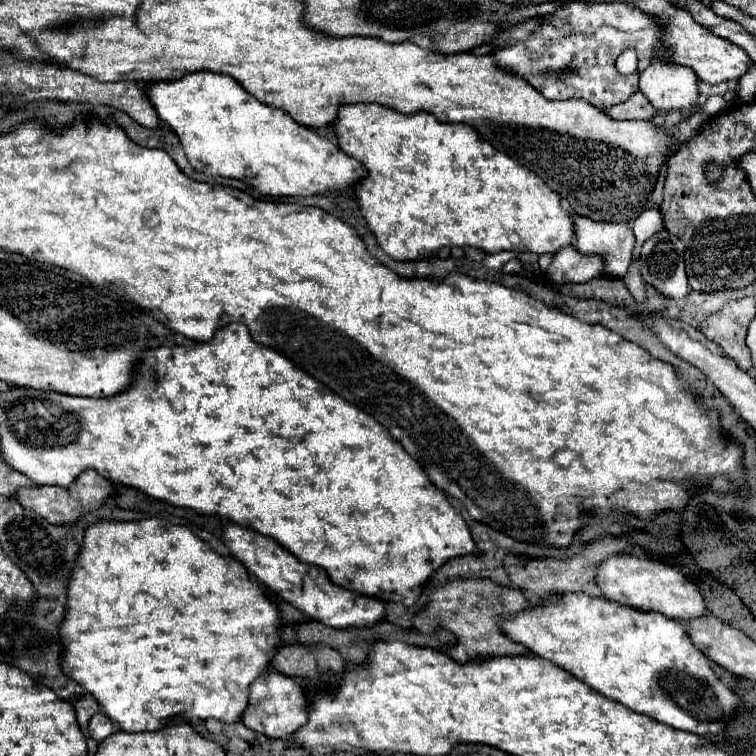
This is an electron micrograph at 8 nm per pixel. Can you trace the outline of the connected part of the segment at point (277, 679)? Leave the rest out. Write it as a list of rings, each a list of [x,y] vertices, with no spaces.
[[[266,672],[250,684],[250,702],[242,716],[242,722],[268,738],[290,738],[300,726],[306,724],[306,698],[302,688],[294,682],[294,678],[284,676],[280,672]]]

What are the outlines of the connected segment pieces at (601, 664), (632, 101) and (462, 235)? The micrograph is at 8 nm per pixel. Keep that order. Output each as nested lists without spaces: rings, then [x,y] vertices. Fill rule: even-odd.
[[[550,594],[542,604],[522,610],[522,614],[516,614],[514,618],[506,618],[506,622],[502,622],[502,632],[514,642],[526,646],[532,654],[574,674],[602,696],[678,730],[714,736],[724,730],[728,718],[738,706],[738,698],[712,672],[710,660],[690,642],[682,622],[678,624],[678,620],[660,612],[646,612],[612,600],[590,598],[588,594]]]
[[[634,92],[626,102],[606,108],[606,114],[614,120],[650,120],[654,112],[656,110],[642,92]]]
[[[380,104],[340,106],[332,128],[342,152],[364,164],[366,176],[354,184],[354,198],[374,234],[378,246],[394,260],[418,260],[442,246],[474,246],[486,252],[558,252],[572,244],[572,218],[560,206],[560,198],[534,172],[510,156],[494,150],[468,124],[442,124],[432,114],[412,116],[388,110]]]

